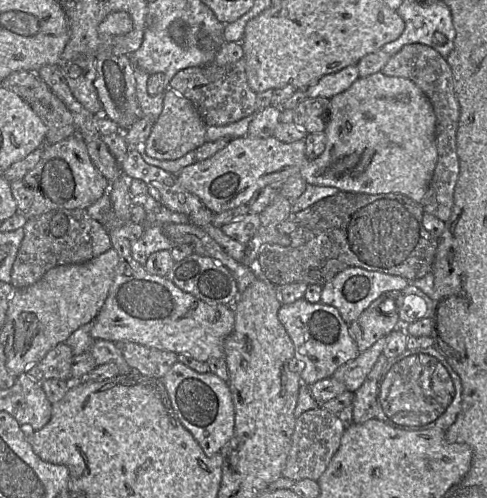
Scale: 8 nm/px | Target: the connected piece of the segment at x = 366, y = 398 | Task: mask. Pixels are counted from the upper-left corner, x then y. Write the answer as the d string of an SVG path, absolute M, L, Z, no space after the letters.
M381 354L362 385L354 392L352 405L355 424L361 424L376 417L378 388L387 362L388 358Z

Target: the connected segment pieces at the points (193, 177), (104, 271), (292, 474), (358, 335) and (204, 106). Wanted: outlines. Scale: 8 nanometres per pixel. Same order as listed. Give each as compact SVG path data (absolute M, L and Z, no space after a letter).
M381 71L373 73L367 77L359 77L356 81L354 81L354 83L345 91L333 96L330 99L330 110L329 110L329 118L328 118L328 123L327 126L324 130L324 133L326 135L326 145L325 145L325 149L323 151L323 153L315 158L315 159L309 159L307 158L306 154L305 154L305 141L303 140L299 140L296 142L292 142L292 143L284 143L281 142L280 140L278 140L277 138L275 138L274 136L270 136L267 138L258 138L258 137L251 137L251 136L243 136L243 137L237 137L237 138L233 138L229 141L229 143L222 148L221 150L219 150L217 153L215 153L213 156L202 160L202 161L198 161L195 162L189 166L184 167L183 169L181 169L176 175L176 178L179 182L179 184L184 187L187 191L189 191L190 193L196 195L201 202L203 203L203 205L210 210L211 212L213 212L214 214L217 213L221 213L233 208L236 208L240 205L243 204L248 204L248 202L250 201L250 199L252 198L252 196L259 190L261 190L262 188L266 187L266 186L277 186L278 187L278 191L279 191L279 186L281 184L283 184L288 178L292 177L292 176L299 176L302 179L305 180L305 182L307 184L311 184L311 185L316 185L316 186L326 186L326 187L336 187L337 189L339 189L339 191L343 191L343 192L356 192L356 193L367 193L367 194L402 194L405 195L409 198L411 198L412 200L414 200L415 202L420 202L422 200L422 198L424 197L428 186L432 180L433 174L434 174L434 170L437 164L437 148L436 148L436 115L433 109L433 106L430 102L430 100L428 99L428 97L425 95L425 93L411 80L407 79L407 78L403 78L403 77L395 77L395 76L388 76L383 74Z
M110 248L87 262L52 268L35 284L15 289L8 301L5 321L5 328L8 328L4 350L7 370L14 376L20 375L29 366L42 360L56 345L65 342L77 328L94 320L107 298L118 263L119 256L116 250Z
M322 406L303 412L295 420L291 448L281 475L294 482L305 478L318 480L338 450L344 430L338 414Z
M381 295L379 298L374 300L368 308L366 308L359 316L358 319L349 324L349 331L354 339L359 352L366 351L369 349L377 340L382 337L388 336L392 331L397 328L401 328L401 323L399 321L398 312L389 313L387 308L387 315L383 315L379 312L377 305L386 297L386 295Z
M243 57L226 66L212 63L180 70L171 79L168 88L190 100L207 126L224 126L257 111L257 93L248 85Z

